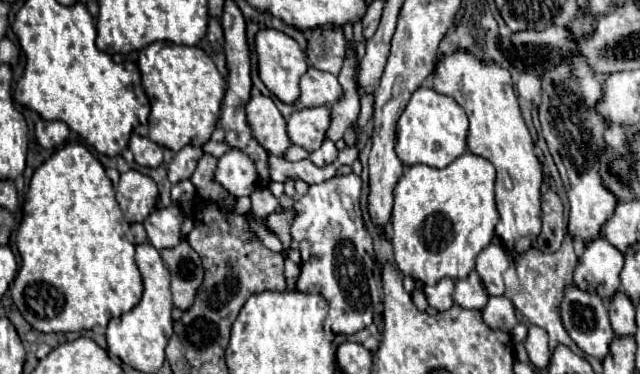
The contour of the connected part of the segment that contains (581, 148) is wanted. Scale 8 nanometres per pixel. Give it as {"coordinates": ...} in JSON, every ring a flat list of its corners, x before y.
{"coordinates":[[568,57,554,71,548,71,548,75,542,77,542,105,538,107,544,139,560,171,570,201,568,233,572,239,580,239,584,245,600,237,604,223,612,219,616,209,614,195,602,187,598,175,598,153,606,147,602,139,606,123,594,111,600,91,602,83,596,81,594,73,586,65,586,59]]}

